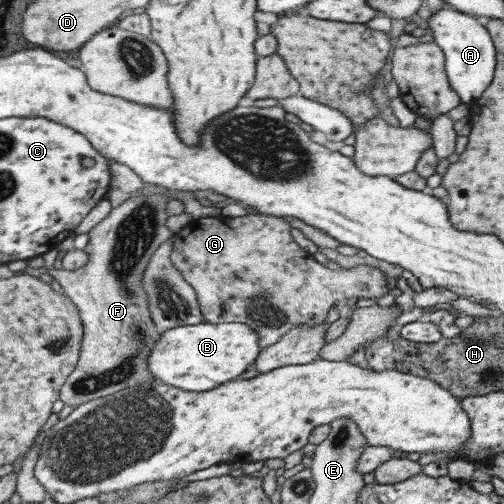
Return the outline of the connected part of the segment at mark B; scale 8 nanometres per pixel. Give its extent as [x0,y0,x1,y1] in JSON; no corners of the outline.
[147,322,262,392]

